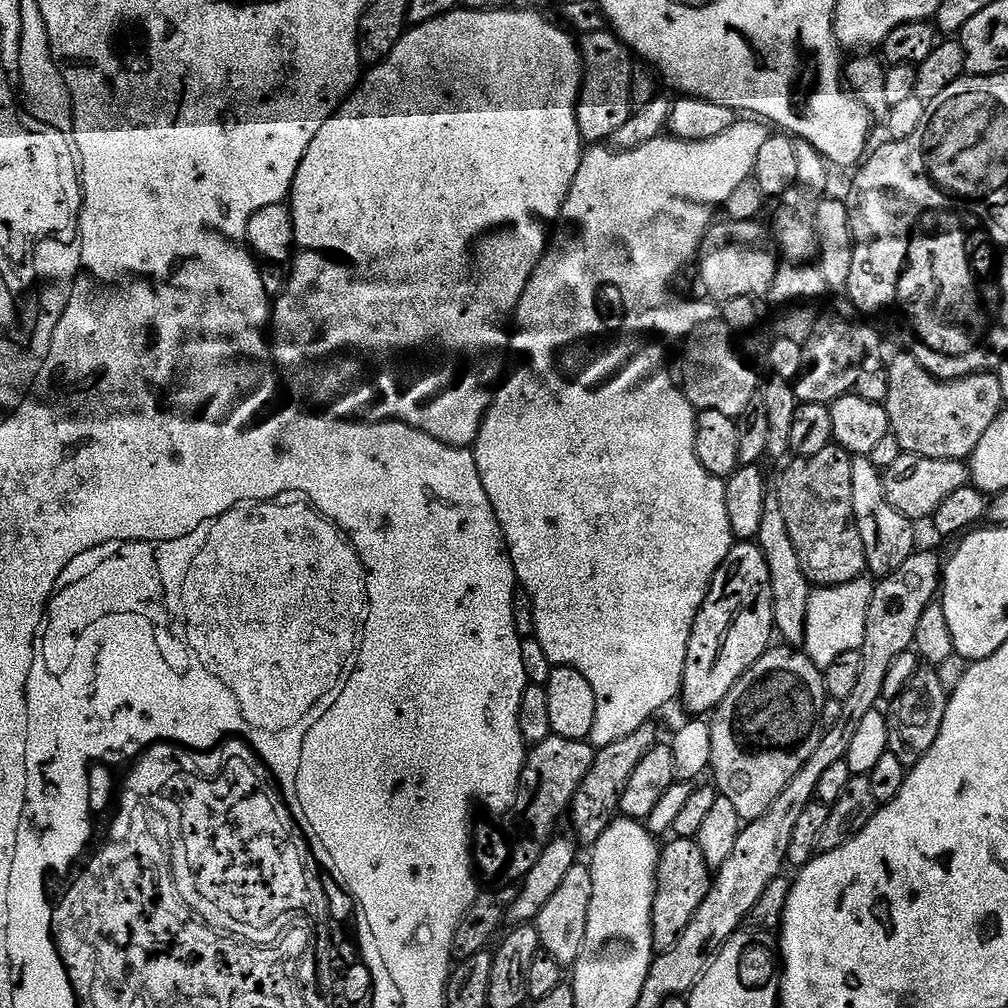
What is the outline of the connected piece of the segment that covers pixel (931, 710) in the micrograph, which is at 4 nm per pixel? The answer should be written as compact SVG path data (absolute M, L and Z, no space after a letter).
M921 666L910 678L910 682L898 694L896 700L891 701L892 712L887 713L888 718L888 751L909 769L915 766L934 746L934 738L938 738L938 730L942 730L942 718L946 718L950 693L942 686L938 679L936 668Z

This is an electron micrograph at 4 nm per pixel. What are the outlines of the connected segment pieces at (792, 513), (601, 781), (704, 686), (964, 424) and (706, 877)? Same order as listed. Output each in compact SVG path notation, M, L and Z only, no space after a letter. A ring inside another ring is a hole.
M833 442L819 454L795 457L792 465L780 476L780 485L775 485L774 494L780 503L782 518L786 518L786 531L790 534L790 542L794 542L794 550L798 554L798 562L802 562L802 570L809 584L833 588L851 580L859 580L868 572L866 550L862 546L862 534L858 534L858 526L854 518L854 498L850 494L852 481L852 453Z
M652 722L643 724L626 739L597 751L594 766L590 768L590 774L586 774L578 794L572 799L570 809L570 820L572 816L572 824L576 827L574 836L581 845L596 845L598 838L602 838L604 831L612 825L613 820L617 819L620 812L620 796L626 790L630 776L634 774L634 770L638 770L638 764L642 762L646 753L658 743L654 725Z
M736 542L733 543L730 554L726 554L726 558L722 562L722 566L714 574L712 584L708 587L708 597L705 598L704 604L700 607L696 615L696 621L692 627L690 634L690 642L686 652L686 666L684 667L684 677L682 678L682 686L680 687L679 699L684 700L684 708L696 718L704 718L709 714L715 713L716 708L726 698L726 694L730 694L732 687L737 684L746 674L746 670L750 670L750 666L754 666L754 662L758 662L758 658L762 658L762 654L768 651L774 640L774 614L772 613L772 587L770 586L770 566L766 566L766 558L764 552L760 549L759 544L755 542Z
M893 344L879 349L878 355L886 362L886 370L890 370L890 394L886 394L884 408L892 423L891 435L898 438L901 453L939 460L967 461L982 434L986 434L986 429L994 423L994 418L1005 411L1006 397L1002 394L999 375L981 374L961 380L939 380L930 375L903 347Z
M672 838L668 845L665 843L661 847L660 865L656 867L656 897L652 907L652 948L657 953L669 952L678 942L682 930L686 930L686 926L690 926L694 914L698 914L698 906L702 906L702 902L706 902L712 889L713 879L713 869L709 868L706 858L702 858L702 850L696 844L695 839Z

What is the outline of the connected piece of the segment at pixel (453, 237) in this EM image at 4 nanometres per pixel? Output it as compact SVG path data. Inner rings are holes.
M457 10L447 12L442 18L434 18L425 24L417 24L409 27L404 37L390 50L390 54L379 64L371 69L372 72L363 77L362 83L356 91L344 101L344 105L336 111L314 134L314 142L306 150L302 162L298 166L298 174L294 174L290 207L294 218L294 238L296 247L290 261L292 273L288 276L288 285L280 297L275 297L274 307L270 312L270 347L272 359L283 383L296 396L340 396L335 411L344 418L371 418L373 421L397 420L403 424L414 426L434 438L438 442L449 444L455 448L468 448L475 445L484 416L488 407L492 405L492 397L495 396L497 385L501 383L506 368L503 368L504 359L510 356L510 329L514 324L516 307L526 290L526 282L534 274L538 262L543 258L544 251L550 243L550 226L555 225L560 218L560 211L570 194L570 186L574 182L574 174L578 174L580 157L584 155L586 148L580 139L578 122L576 121L576 103L580 101L580 83L584 80L584 64L580 61L580 46L574 39L571 31L565 30L559 23L547 20L540 12L516 12L517 10Z

